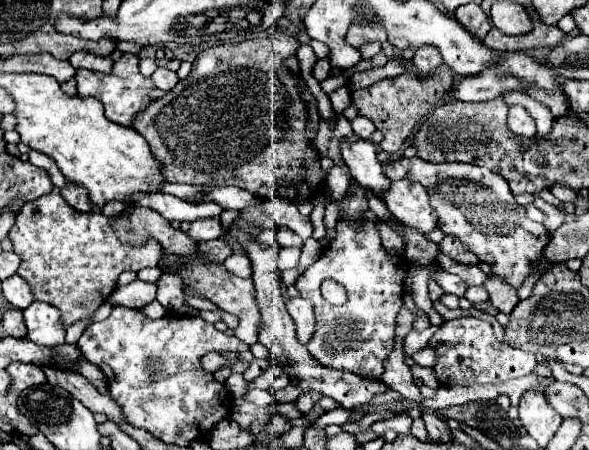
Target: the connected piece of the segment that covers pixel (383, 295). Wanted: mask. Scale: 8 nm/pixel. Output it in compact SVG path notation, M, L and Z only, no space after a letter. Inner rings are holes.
M370 211L368 225L364 227L350 227L344 221L338 221L332 243L296 281L300 297L310 299L316 313L316 331L306 345L310 355L324 367L344 369L362 377L382 377L384 363L394 349L394 329L398 311L402 309L406 273L406 261L390 255L382 247ZM324 279L338 281L346 289L348 301L342 307L332 307L322 297L320 283Z

